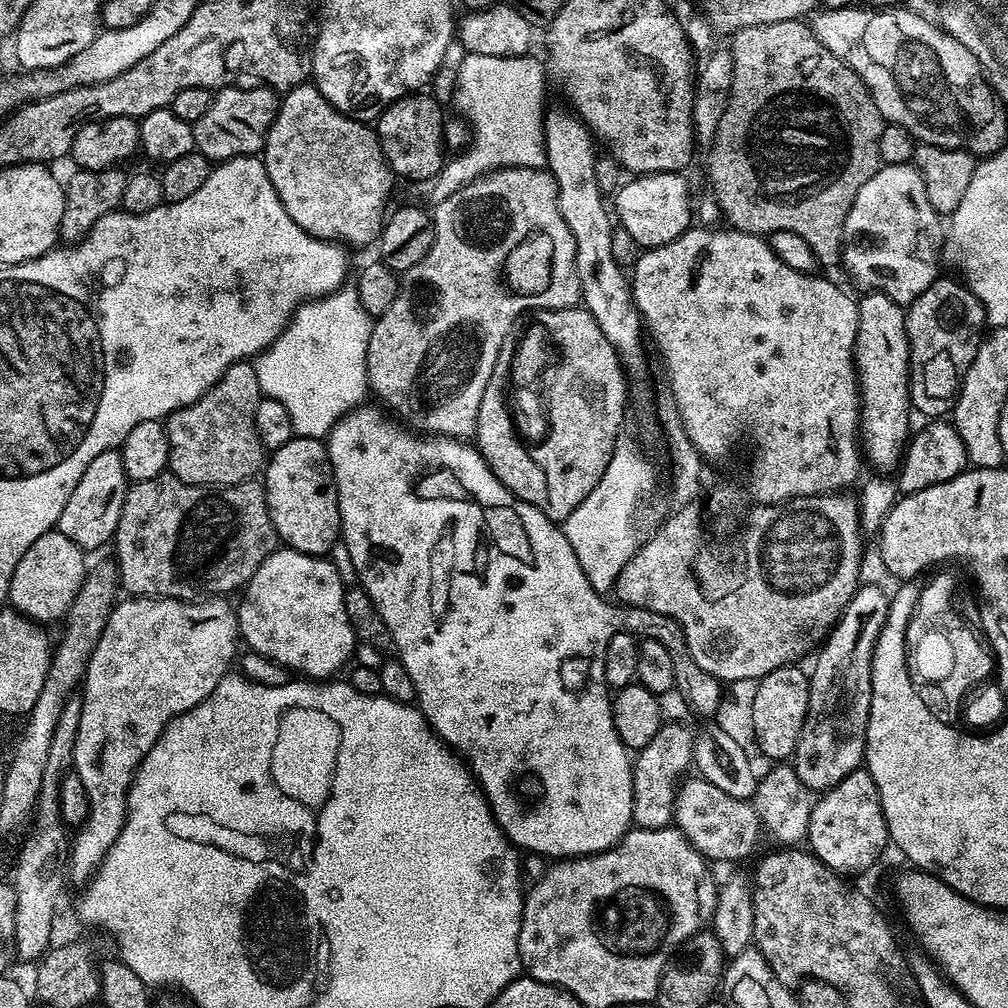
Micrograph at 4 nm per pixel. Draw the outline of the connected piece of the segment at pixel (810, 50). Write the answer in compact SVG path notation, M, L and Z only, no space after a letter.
M803 19L783 20L782 22L770 22L769 24L755 24L749 28L741 28L730 44L733 56L734 74L733 86L729 93L729 102L722 114L722 120L718 123L716 136L713 137L708 152L708 176L712 179L712 188L716 191L715 203L722 213L723 219L728 219L733 229L737 232L751 232L752 235L761 238L767 237L778 230L790 230L798 234L810 246L810 250L816 255L817 265L832 268L839 265L842 260L842 237L844 223L850 214L850 206L854 198L858 198L858 190L870 182L870 178L878 171L882 163L879 156L879 136L882 134L886 121L881 116L878 106L872 101L868 88L860 81L860 76L854 70L850 70L818 38L813 34L811 27Z

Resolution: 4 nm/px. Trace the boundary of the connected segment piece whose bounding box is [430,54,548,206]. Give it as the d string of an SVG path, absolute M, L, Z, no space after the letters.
M468 54L465 55L462 62L461 69L458 70L458 80L456 86L456 95L454 99L455 106L460 107L459 115L463 117L470 129L470 143L468 147L457 156L458 158L452 159L452 157L445 163L444 167L440 169L439 175L437 175L431 183L430 190L430 204L438 205L450 198L451 194L456 193L458 190L464 188L471 181L476 180L478 177L484 175L487 172L496 171L497 168L544 168L548 162L547 150L544 148L544 120L546 115L546 107L544 108L544 76L546 80L546 68L543 63L540 64L535 60L535 55L529 54L526 56L507 56L506 58L494 58L490 54Z

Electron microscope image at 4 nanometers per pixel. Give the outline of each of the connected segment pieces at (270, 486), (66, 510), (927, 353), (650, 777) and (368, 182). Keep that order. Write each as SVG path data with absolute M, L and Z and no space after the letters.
M293 435L284 446L267 457L263 476L262 487L268 497L268 513L277 537L296 552L327 557L342 533L336 479L325 441Z
M113 450L98 454L86 470L82 470L82 478L78 478L78 486L66 498L66 506L62 506L58 530L70 538L78 547L85 550L100 548L116 535L116 527L122 514L124 499L128 493L130 481L122 464L119 451Z
M938 278L906 308L908 394L911 407L928 416L924 418L944 418L955 408L964 375L974 362L974 354L978 354L986 328L980 300L967 284L956 280Z
M665 723L652 741L635 753L632 770L632 824L635 827L658 830L673 823L676 789L693 767L693 741L694 732L690 729L680 724Z
M305 82L283 93L268 136L264 140L262 159L270 182L290 218L309 236L331 240L341 245L368 244L377 239L384 227L388 195L392 192L394 173L380 149L380 137L367 123L344 115L311 83Z

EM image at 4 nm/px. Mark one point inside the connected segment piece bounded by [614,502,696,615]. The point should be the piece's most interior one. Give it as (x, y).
(660, 565)

